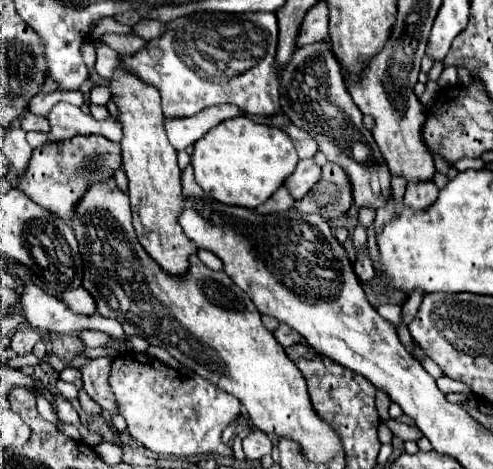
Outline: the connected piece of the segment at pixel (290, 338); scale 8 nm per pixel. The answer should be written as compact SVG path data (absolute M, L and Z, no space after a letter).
M280 324L280 328L274 332L274 336L276 336L276 340L278 340L284 348L288 348L288 346L292 346L292 344L300 344L300 342L304 342L304 338L302 338L296 330L288 328L286 324Z

